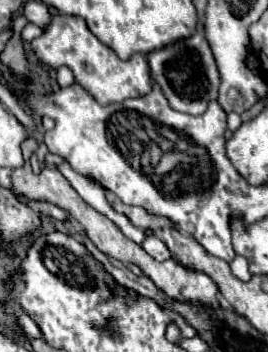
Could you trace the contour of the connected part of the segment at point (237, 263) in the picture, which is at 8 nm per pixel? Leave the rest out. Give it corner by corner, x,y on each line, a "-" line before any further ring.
235,256
235,258
233,258
233,262
231,262
229,266
231,266
231,272
233,272
239,280
247,282
247,280
251,278
251,272
249,272
249,268
247,268
247,260
245,260
245,258

